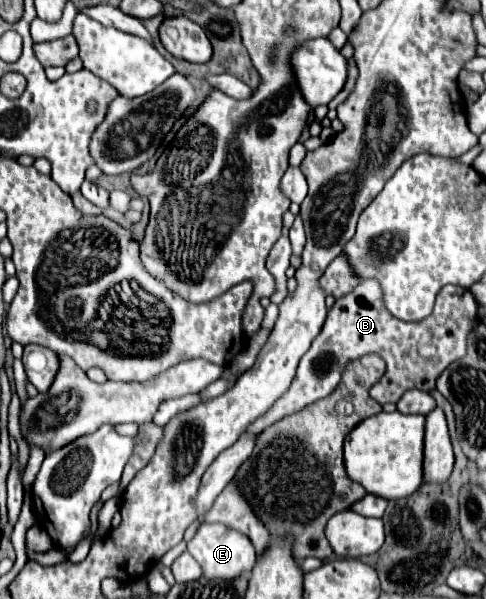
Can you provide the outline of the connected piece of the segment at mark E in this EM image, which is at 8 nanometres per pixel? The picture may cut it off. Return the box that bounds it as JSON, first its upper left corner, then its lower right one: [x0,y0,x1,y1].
[188,524,256,578]

